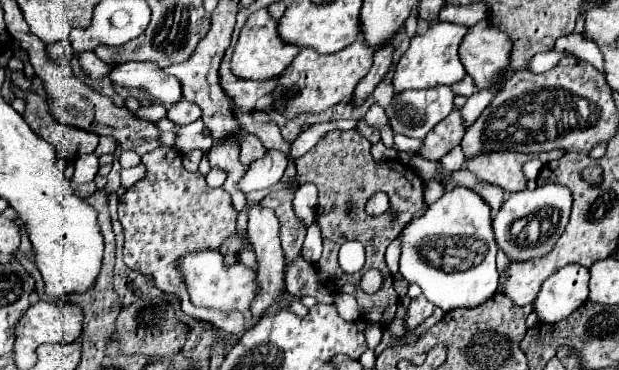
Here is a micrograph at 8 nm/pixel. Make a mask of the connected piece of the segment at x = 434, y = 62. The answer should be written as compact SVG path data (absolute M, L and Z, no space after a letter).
M438 21L430 25L430 29L424 35L416 35L410 43L410 49L402 55L400 63L396 65L396 75L392 79L394 91L400 93L406 89L430 89L438 85L454 85L456 81L460 81L466 75L466 71L464 71L464 65L460 63L458 47L466 31L468 27L464 25Z

